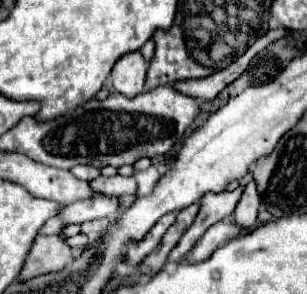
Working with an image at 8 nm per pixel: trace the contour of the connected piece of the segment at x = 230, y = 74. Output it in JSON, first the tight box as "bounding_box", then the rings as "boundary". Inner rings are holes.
{"bounding_box":[171,29,287,101],"boundary":[[[275,29],[275,31],[267,31],[263,37],[259,37],[237,61],[233,61],[227,69],[219,71],[219,73],[213,73],[211,77],[205,77],[205,79],[187,79],[187,81],[177,81],[173,83],[171,87],[175,87],[175,91],[183,93],[183,95],[189,95],[189,97],[195,97],[195,99],[203,99],[203,101],[211,101],[219,95],[219,91],[223,91],[229,83],[233,83],[249,65],[249,61],[259,53],[263,51],[271,41],[275,39],[281,39],[287,31],[285,29]]]}

